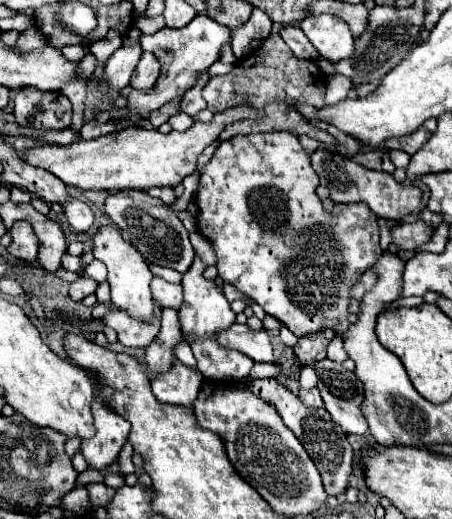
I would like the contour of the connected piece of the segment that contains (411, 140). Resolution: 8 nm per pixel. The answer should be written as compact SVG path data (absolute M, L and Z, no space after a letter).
M419 127L411 135L405 135L401 139L389 139L389 143L385 143L385 147L387 149L403 149L409 155L415 155L415 151L419 151L419 147L429 139L429 135L431 133L425 127Z

